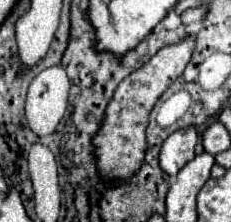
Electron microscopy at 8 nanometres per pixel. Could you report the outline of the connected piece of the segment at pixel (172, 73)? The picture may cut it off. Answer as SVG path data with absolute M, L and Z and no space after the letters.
M186 37L178 45L168 45L162 47L148 63L144 63L138 71L130 73L122 83L118 85L104 117L104 125L100 133L92 139L96 145L96 155L98 155L98 173L104 181L112 179L128 179L132 173L138 171L144 159L146 151L146 125L148 125L148 115L160 95L180 77L184 67L188 65L194 49L194 39Z

